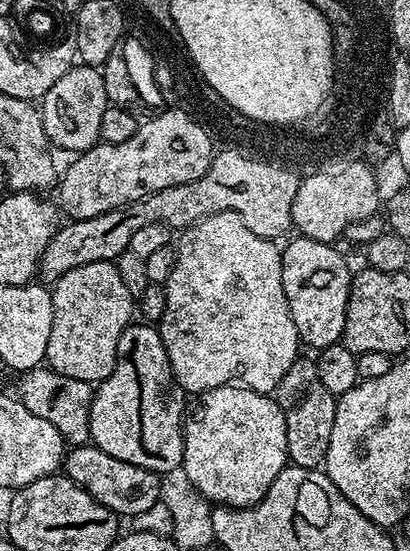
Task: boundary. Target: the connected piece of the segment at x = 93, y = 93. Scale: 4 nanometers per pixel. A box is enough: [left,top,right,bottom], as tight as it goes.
[41,63,109,153]

